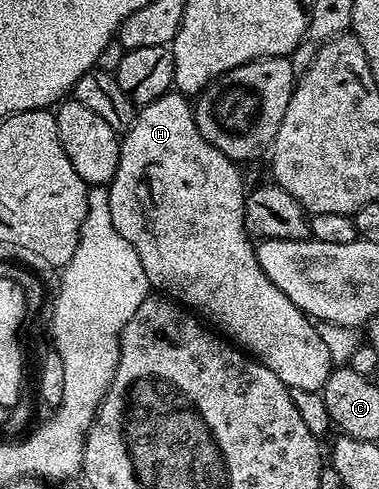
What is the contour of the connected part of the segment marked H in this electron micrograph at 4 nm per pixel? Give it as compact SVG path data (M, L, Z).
M170 92L159 96L159 100L136 111L133 126L124 131L121 138L119 168L107 186L111 224L115 224L119 236L137 250L139 264L143 264L143 272L147 272L154 291L164 292L182 307L196 312L244 353L271 368L290 391L303 388L320 392L335 368L334 362L309 315L291 304L291 300L267 280L257 259L254 239L249 239L251 230L245 224L247 185L237 170L240 170L238 163L201 135L186 95Z

